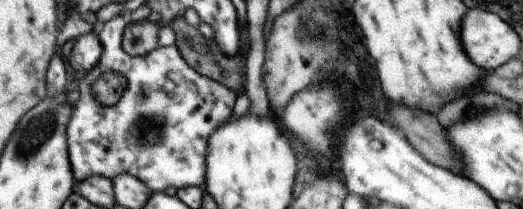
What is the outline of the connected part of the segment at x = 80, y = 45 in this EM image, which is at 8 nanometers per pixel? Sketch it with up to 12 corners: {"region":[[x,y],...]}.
{"region":[[93,30],[76,39],[67,59],[76,71],[99,64],[104,46]]}

